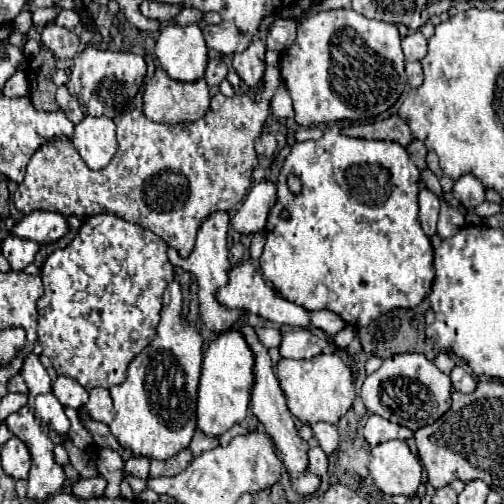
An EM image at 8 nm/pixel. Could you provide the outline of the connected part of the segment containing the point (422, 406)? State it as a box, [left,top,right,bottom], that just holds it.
[360,354,450,430]

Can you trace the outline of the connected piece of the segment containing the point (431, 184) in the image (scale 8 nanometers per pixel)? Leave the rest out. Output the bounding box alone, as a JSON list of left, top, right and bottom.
[420,168,442,198]

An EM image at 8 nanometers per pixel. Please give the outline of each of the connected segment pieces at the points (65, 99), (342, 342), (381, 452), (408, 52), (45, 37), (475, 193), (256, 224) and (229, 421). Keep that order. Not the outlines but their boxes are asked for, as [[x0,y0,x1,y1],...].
[[56,86,84,124],[332,326,356,348],[368,440,422,496],[402,32,426,62],[42,24,80,60],[452,174,486,218],[230,182,276,234],[196,330,254,436]]

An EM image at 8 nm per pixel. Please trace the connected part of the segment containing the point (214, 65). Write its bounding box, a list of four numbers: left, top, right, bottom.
[204,58,228,86]

